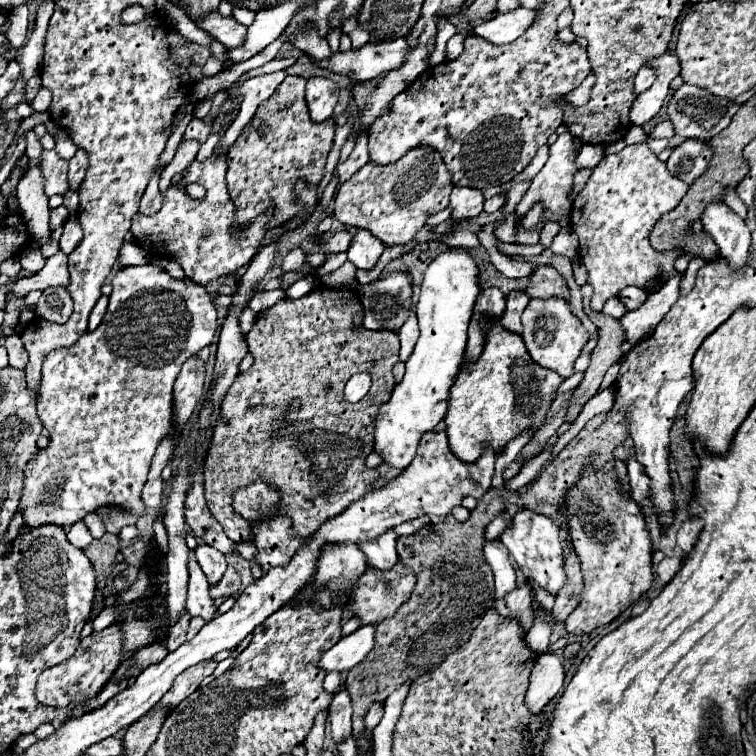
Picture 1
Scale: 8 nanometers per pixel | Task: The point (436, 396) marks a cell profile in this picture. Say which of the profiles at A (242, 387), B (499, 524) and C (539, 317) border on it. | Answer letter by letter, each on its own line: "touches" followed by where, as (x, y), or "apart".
A: touches (376, 415)
B: apart
C: apart

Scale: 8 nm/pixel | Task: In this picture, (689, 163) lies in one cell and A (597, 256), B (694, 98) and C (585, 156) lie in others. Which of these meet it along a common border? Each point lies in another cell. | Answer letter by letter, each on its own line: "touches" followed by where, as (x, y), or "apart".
A: touches (670, 171)
B: touches (695, 139)
C: apart

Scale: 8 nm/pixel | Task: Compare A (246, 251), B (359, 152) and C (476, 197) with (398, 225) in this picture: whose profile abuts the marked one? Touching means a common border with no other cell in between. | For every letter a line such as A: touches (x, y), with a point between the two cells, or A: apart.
A: apart
B: touches (354, 173)
C: touches (449, 196)

